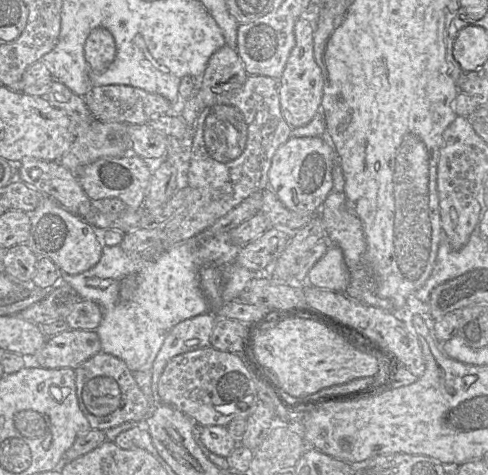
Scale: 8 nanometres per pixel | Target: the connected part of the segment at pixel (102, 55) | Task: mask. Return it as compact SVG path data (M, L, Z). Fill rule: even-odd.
M102 27L93 29L84 44L84 56L93 73L103 73L113 62L116 45L111 33Z

